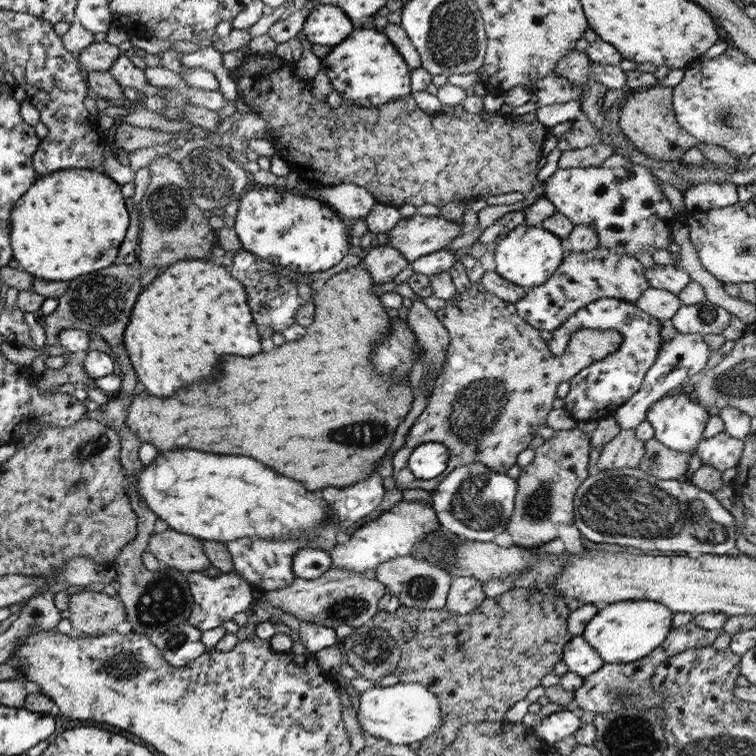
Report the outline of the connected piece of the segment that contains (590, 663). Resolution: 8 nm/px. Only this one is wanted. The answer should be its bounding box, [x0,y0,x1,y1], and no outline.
[562,635,604,677]

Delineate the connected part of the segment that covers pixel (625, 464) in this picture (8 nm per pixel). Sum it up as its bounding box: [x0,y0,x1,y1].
[597,429,644,470]

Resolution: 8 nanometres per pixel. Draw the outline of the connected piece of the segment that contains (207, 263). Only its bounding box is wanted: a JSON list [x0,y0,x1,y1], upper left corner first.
[122,259,261,396]

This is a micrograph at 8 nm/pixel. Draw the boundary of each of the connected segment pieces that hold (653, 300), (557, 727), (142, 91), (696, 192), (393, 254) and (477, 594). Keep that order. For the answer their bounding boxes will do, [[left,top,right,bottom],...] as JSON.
[[633,286,681,321],[532,708,579,745],[107,54,159,98],[682,181,738,213],[362,245,408,284],[444,577,486,615]]

